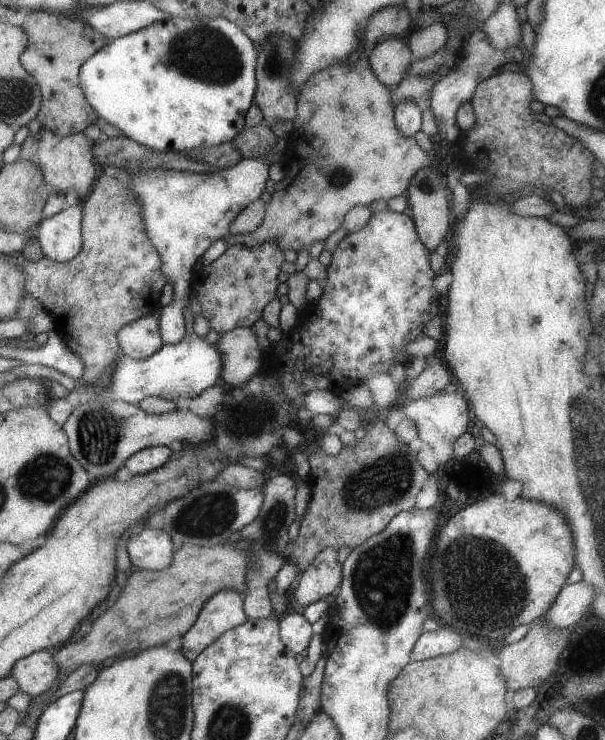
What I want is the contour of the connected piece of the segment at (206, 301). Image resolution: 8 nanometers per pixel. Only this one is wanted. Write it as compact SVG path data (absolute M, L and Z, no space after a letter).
M261 242L259 246L251 248L245 245L233 245L228 246L216 260L201 269L199 275L193 276L195 282L193 292L200 304L201 315L209 321L209 328L221 334L234 328L251 327L261 317L263 308L275 298L275 286L277 286L275 276L279 274L281 262L283 262L283 254L275 242Z

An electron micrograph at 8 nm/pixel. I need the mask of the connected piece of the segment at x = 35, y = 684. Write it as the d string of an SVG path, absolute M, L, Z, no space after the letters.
M39 650L17 660L17 664L13 664L13 672L9 674L21 692L35 698L55 686L53 680L57 680L57 664L47 650Z

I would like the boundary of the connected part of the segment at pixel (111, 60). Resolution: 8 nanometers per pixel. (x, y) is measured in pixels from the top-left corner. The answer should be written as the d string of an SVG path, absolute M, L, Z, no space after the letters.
M176 16L167 17L166 21L151 22L143 28L139 28L137 32L130 32L125 36L120 36L116 39L111 39L111 42L103 48L99 48L91 58L88 58L81 68L79 68L78 78L81 90L85 96L85 100L97 112L99 120L103 120L111 126L115 126L125 138L143 144L151 150L157 152L173 152L184 153L187 150L195 148L209 148L215 144L230 141L237 132L241 132L247 119L248 108L252 106L255 99L255 48L253 42L239 30L239 27L229 20L223 18L179 18Z

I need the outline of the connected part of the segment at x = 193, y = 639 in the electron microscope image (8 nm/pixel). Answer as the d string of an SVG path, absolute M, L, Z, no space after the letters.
M229 589L216 592L205 601L195 622L181 636L180 651L190 661L224 632L248 619L244 613L242 598L242 595Z

